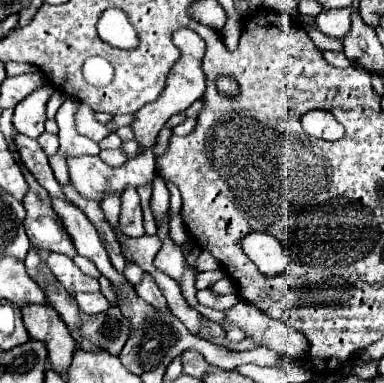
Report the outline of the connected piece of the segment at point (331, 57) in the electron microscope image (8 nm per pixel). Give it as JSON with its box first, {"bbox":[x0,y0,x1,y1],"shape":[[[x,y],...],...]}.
{"bbox":[322,51,352,67],"shape":[[[324,51],[322,57],[326,59],[326,63],[330,63],[332,67],[350,67],[352,63],[346,59],[346,55],[342,51]]]}

